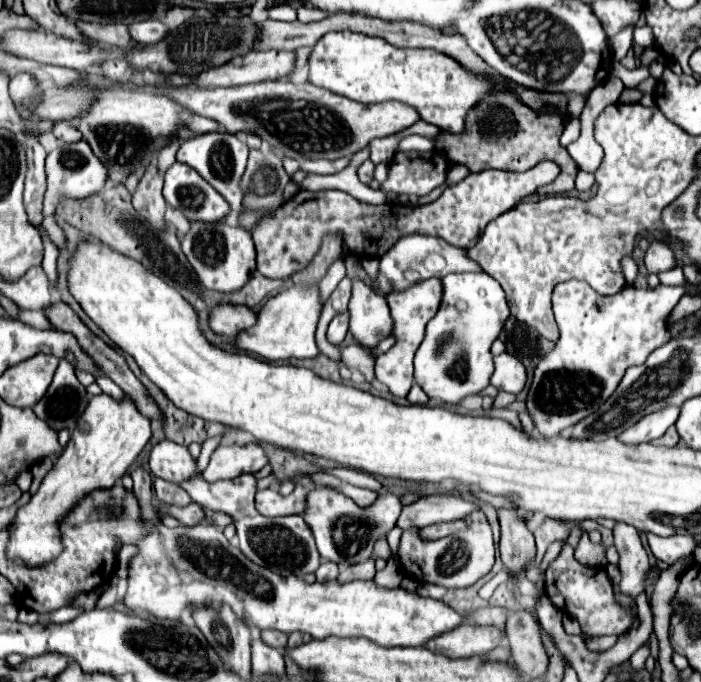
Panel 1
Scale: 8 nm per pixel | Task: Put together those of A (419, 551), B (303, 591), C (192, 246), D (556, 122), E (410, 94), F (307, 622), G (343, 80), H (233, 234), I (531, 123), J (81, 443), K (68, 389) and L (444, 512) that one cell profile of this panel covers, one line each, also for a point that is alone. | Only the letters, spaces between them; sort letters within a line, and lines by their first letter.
A
B F
C H
D I
E G
J
K
L

